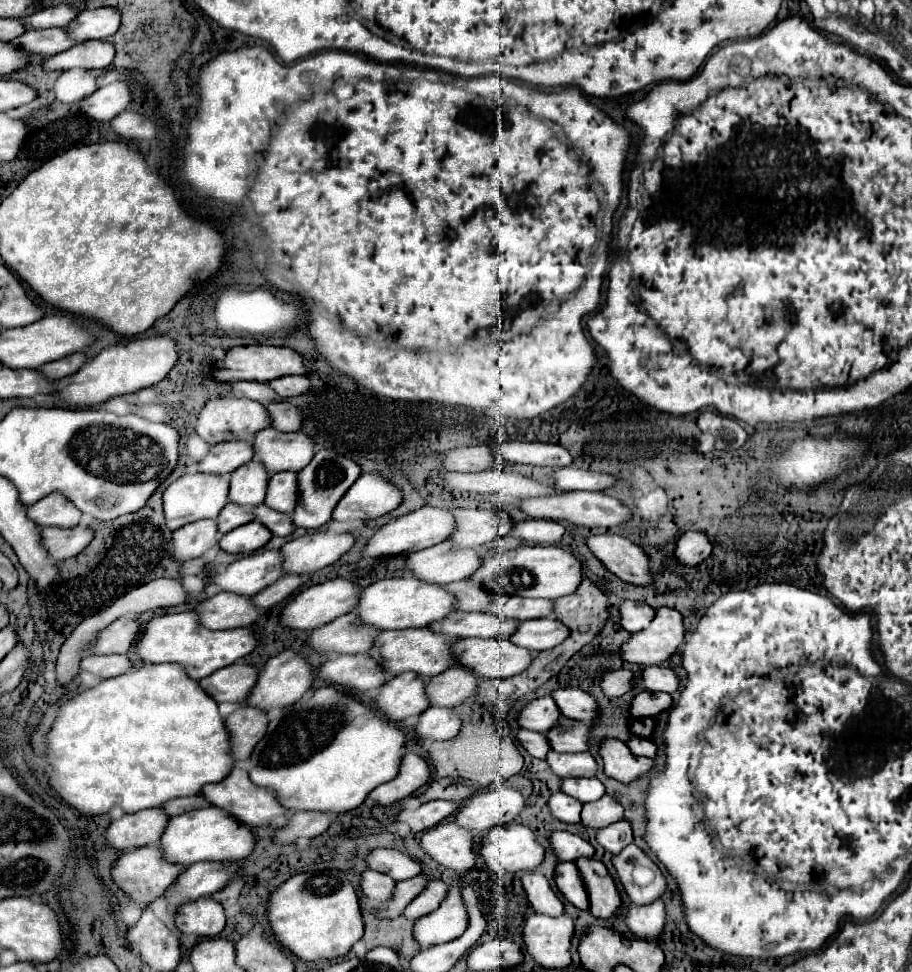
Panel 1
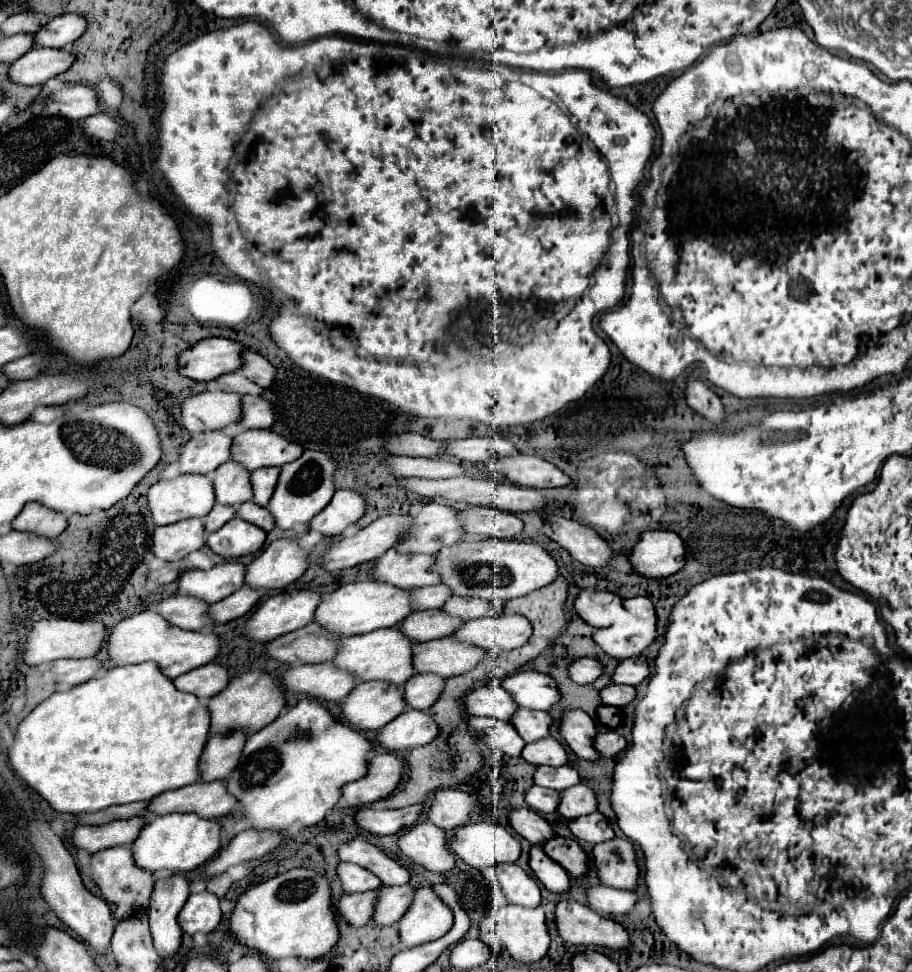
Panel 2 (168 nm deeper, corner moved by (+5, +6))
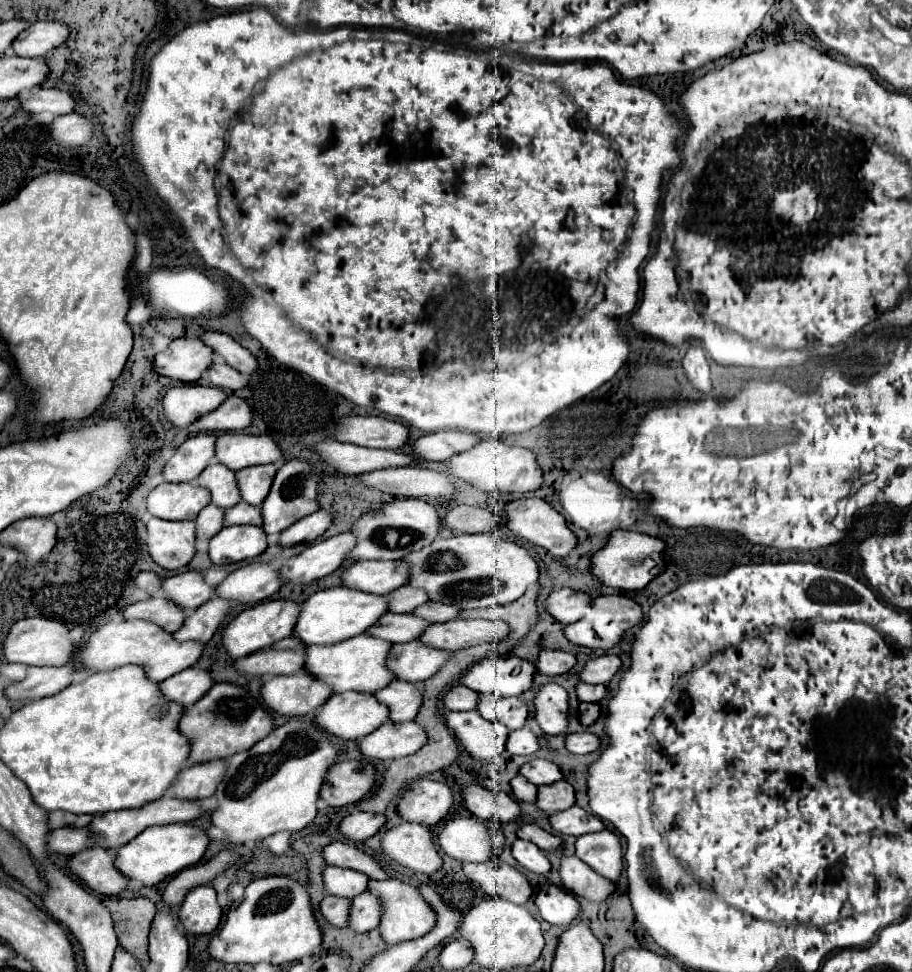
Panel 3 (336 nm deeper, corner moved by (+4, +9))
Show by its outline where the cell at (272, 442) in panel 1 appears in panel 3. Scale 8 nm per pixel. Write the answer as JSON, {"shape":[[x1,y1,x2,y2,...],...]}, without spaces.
{"shape":[[223,433,217,439,215,451,217,451,217,461,233,471,241,471,249,465,285,461,283,449,269,435]]}

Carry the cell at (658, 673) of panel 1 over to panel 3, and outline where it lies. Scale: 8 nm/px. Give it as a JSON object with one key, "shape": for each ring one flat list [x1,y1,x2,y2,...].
{"shape":[[609,653,609,655,601,655,601,657,595,657,595,659,591,659,587,665,585,665,585,669,583,669,583,673,579,675,579,679,583,681,583,683,591,683,591,685,597,685,597,683,609,683,617,673,619,673,619,669,621,669,621,659,619,659,619,655,615,655,615,653]]}

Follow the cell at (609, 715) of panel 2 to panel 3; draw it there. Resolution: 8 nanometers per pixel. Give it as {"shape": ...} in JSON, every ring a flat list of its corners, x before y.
{"shape":[[581,703,579,705,579,713,581,713,581,723,585,727,589,727,599,719,601,707,599,707,599,703]]}

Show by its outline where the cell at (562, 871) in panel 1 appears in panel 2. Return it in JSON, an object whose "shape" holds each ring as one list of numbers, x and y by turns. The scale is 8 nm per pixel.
{"shape":[[532,846,530,848,530,860,528,860,532,872,536,874,536,878,550,890,550,892,566,892,570,886,568,874,566,870,552,862,544,850,540,850,540,846]]}

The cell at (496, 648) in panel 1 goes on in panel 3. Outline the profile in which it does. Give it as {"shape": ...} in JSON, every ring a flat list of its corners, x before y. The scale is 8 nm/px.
{"shape":[[411,641,393,645,387,665,395,671,397,679,421,683,431,679,451,657,453,651,441,651,435,647,425,647,421,641]]}

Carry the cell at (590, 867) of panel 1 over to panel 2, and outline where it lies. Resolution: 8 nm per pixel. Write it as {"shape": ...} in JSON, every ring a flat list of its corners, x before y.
{"shape":[[562,836,550,838,548,842,544,842,542,850,562,868,566,868,574,878,582,878,588,870,586,854,574,838,562,838]]}

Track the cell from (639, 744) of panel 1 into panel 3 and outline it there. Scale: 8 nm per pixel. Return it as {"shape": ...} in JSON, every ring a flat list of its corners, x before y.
{"shape":[[583,731,583,733,571,733,567,735,567,741,565,741,567,749,571,753,577,753,577,755,587,755,587,753,593,753,601,747,601,739,589,731]]}

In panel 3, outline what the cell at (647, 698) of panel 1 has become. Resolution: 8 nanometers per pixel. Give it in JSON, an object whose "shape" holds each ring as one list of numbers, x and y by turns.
{"shape":[[587,683,577,685,577,697,581,701,601,701,607,693,609,693,607,685,587,685]]}

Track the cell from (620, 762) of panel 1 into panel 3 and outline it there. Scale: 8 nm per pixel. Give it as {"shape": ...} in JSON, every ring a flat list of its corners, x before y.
{"shape":[[543,685,535,697,537,723,547,735,561,735,569,729,569,695,563,687]]}

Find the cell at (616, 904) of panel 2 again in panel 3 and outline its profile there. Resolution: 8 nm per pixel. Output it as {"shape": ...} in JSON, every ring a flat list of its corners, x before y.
{"shape":[[561,857,561,881,563,887,575,895,591,901,605,901,615,893,615,883,597,875,589,865,577,857]]}

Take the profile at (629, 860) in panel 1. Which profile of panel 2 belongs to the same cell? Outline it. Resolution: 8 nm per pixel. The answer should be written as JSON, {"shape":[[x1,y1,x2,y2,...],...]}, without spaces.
{"shape":[[612,838,592,848,594,868,602,884,622,890,634,890,638,880,636,856,632,842,624,838]]}

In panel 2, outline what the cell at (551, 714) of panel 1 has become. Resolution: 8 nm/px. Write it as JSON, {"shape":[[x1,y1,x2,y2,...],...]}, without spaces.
{"shape":[[480,686,464,698,464,710,470,716,492,716,508,722,516,712,516,704,512,704,512,696,500,688]]}

